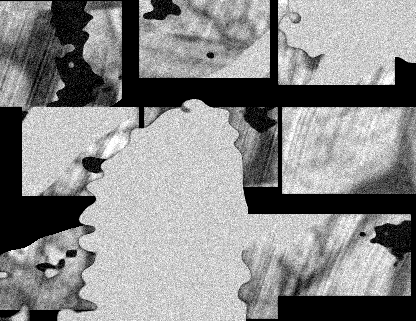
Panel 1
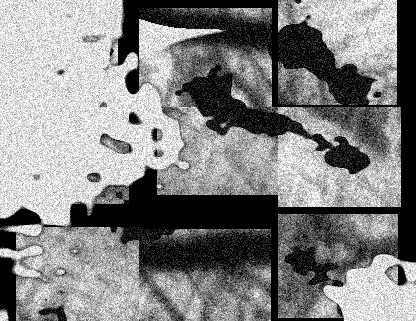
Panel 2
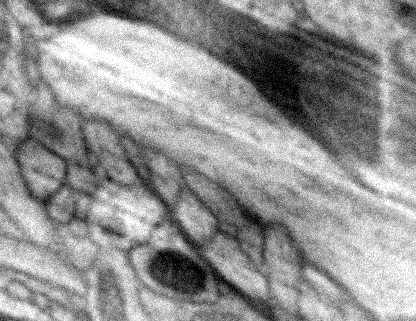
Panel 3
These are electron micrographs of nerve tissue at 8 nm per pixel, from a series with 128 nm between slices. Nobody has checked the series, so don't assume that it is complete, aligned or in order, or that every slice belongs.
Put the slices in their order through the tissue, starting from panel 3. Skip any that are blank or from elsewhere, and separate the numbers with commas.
3, 2, 1

